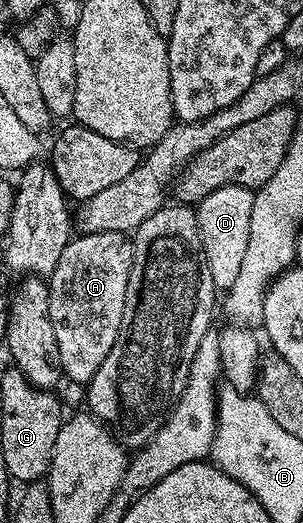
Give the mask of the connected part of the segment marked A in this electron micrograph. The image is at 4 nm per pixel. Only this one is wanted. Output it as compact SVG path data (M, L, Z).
M98 232L97 234L76 235L61 250L57 266L46 281L49 290L49 318L57 333L59 367L62 375L73 383L86 386L97 374L97 366L105 362L105 354L113 350L117 334L121 330L121 318L125 314L125 290L129 286L129 274L133 270L134 239L126 232Z

